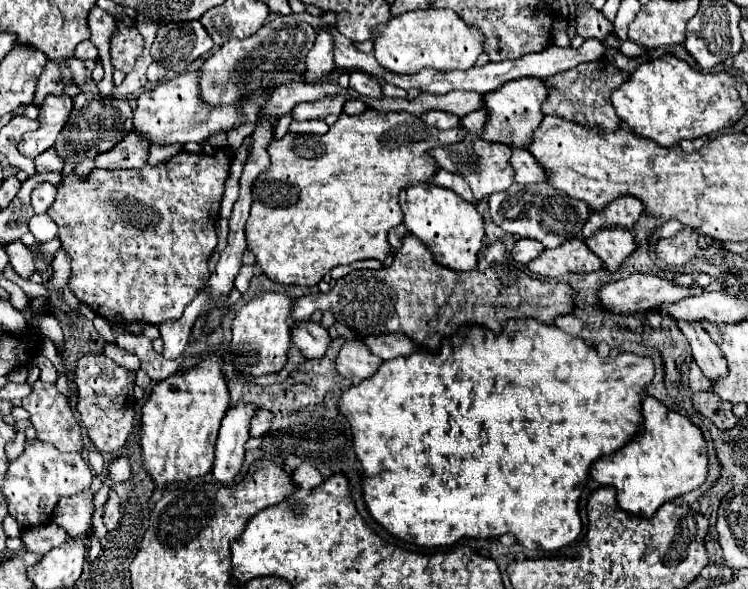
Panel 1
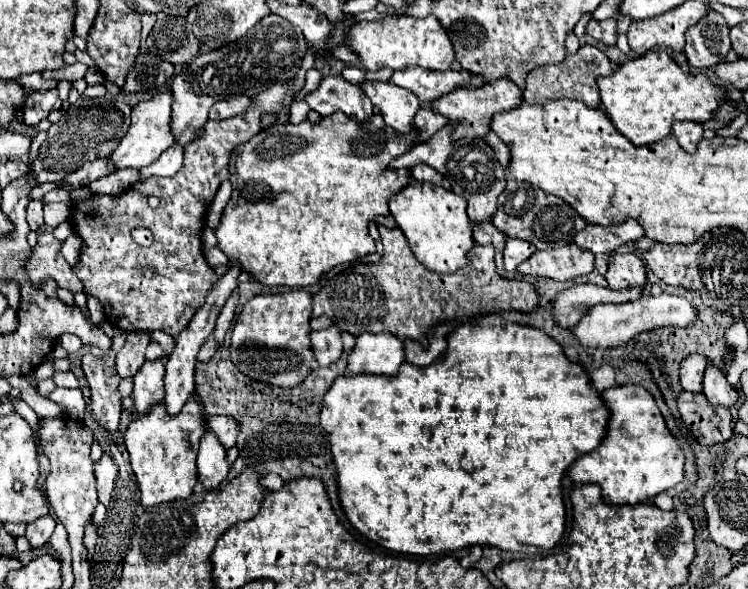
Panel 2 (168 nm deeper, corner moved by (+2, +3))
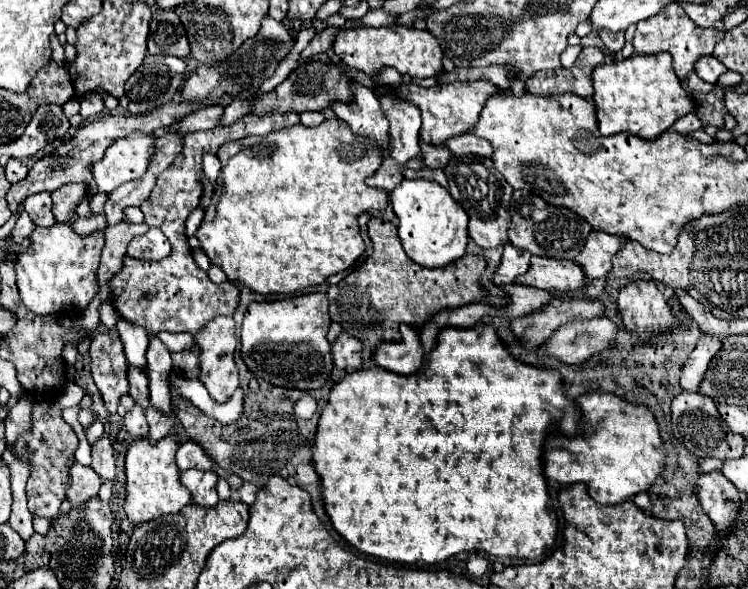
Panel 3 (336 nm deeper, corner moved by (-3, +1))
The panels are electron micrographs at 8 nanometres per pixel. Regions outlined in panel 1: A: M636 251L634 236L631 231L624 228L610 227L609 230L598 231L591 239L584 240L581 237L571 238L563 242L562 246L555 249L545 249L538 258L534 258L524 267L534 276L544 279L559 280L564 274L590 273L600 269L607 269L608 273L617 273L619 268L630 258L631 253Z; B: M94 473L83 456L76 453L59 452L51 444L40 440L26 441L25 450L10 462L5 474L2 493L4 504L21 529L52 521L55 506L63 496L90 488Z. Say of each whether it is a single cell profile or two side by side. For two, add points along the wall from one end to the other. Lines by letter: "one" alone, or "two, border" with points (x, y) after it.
A: two, border (584, 240), (584, 243), (603, 262), (604, 268)
B: one

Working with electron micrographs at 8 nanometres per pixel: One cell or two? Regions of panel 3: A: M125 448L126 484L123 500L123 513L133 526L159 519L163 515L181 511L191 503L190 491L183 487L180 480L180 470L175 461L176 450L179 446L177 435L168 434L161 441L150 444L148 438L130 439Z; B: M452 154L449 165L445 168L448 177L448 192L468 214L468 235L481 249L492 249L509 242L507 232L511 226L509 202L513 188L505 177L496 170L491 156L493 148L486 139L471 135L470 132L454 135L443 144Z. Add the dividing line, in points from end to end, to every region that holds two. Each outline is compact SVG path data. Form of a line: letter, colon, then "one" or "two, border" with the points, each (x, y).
A: one
B: two, border (452, 156), (474, 155), (490, 158)

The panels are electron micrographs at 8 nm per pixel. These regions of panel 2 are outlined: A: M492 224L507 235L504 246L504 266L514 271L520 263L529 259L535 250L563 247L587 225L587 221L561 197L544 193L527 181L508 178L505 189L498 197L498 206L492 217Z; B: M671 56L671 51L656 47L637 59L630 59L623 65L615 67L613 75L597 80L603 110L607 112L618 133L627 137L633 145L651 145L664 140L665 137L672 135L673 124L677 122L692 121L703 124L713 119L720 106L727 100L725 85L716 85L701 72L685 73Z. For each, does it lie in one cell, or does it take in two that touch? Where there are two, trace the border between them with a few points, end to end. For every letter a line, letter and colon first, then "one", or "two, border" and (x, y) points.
A: two, border (507, 238), (524, 239), (536, 249)
B: one

